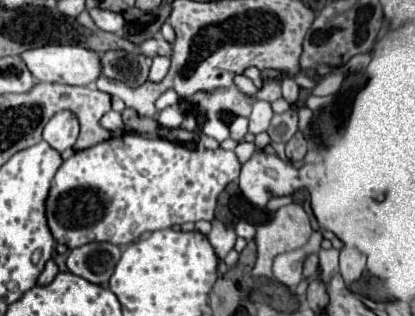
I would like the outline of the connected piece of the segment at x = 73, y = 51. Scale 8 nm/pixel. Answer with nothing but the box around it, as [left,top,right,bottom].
[23,45,101,87]

